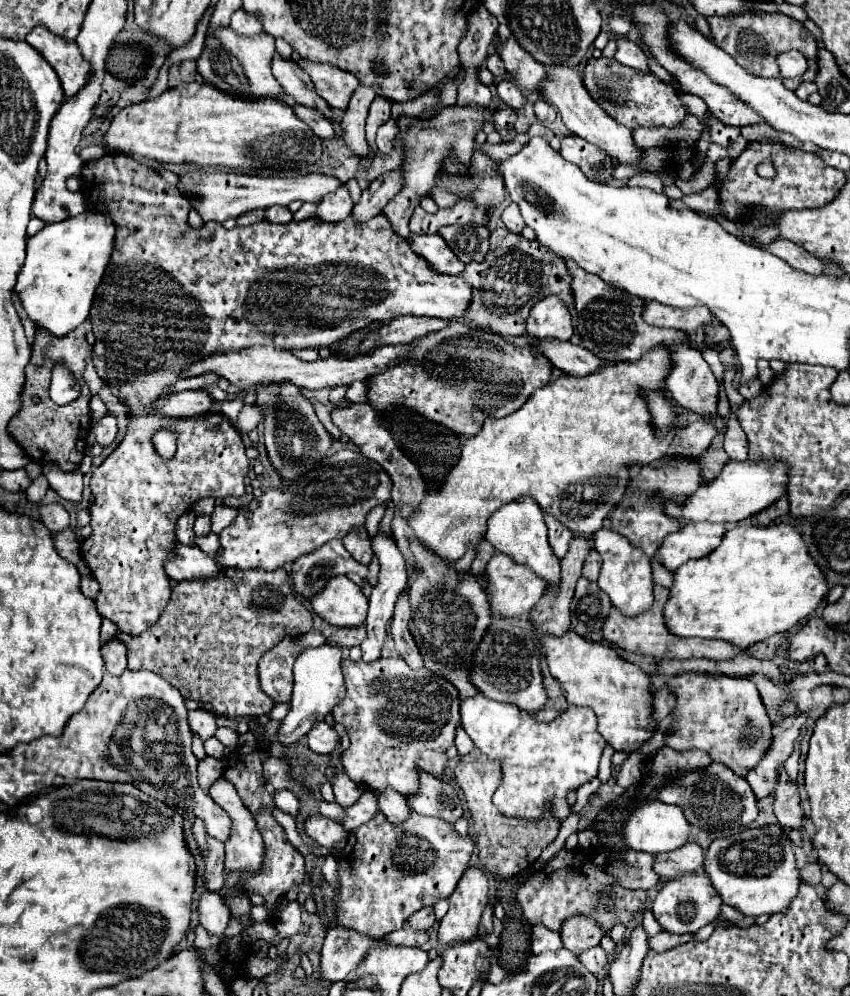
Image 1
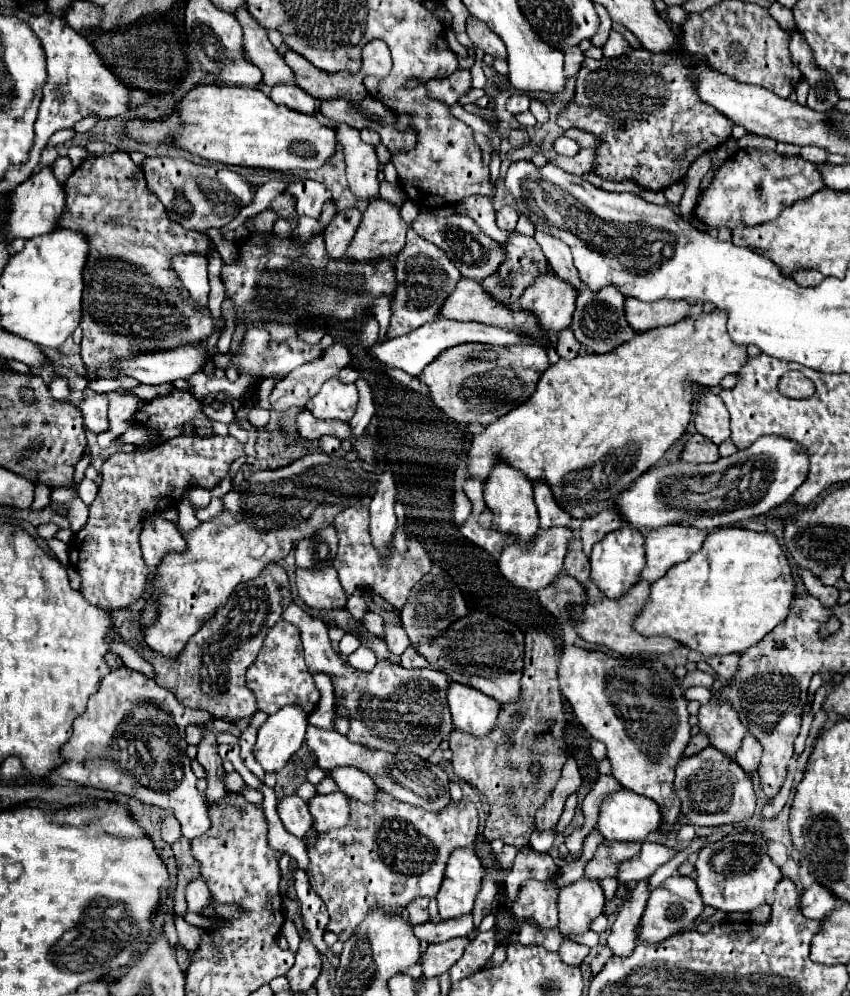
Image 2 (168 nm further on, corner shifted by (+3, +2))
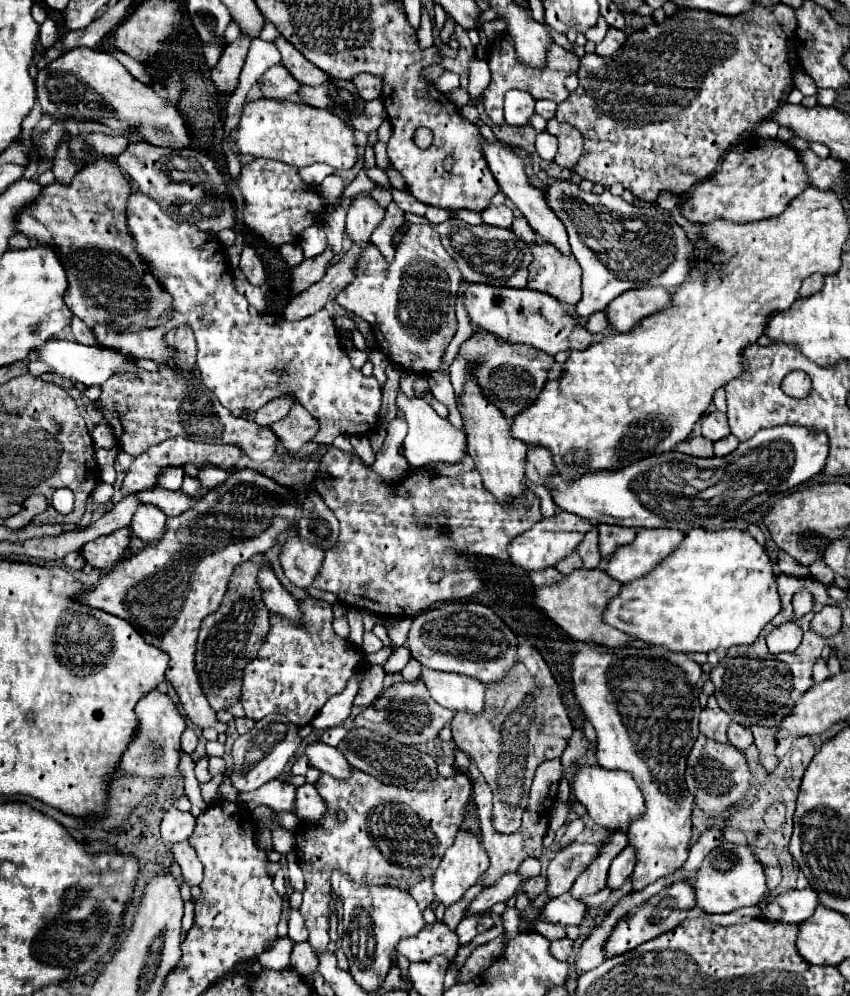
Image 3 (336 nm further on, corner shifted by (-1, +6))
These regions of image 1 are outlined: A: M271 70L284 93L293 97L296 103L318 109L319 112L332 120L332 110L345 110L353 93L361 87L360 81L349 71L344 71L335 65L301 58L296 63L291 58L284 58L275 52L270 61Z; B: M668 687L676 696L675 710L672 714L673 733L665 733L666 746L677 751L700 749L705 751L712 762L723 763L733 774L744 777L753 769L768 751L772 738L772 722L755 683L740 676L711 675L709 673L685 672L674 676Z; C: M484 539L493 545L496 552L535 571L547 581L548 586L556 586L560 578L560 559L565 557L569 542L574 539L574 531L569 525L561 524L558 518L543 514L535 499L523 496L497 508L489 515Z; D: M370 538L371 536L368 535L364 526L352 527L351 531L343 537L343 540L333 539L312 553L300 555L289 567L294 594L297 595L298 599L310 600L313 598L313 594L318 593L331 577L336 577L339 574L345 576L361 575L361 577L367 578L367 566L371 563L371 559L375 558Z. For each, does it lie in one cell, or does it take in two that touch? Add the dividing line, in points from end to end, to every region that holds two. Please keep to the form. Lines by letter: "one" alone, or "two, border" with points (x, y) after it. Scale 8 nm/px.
A: two, border (298, 63), (298, 66), (309, 77), (314, 90), (332, 109)
B: one
C: two, border (544, 514), (543, 519), (547, 529), (548, 543), (559, 559)
D: two, border (342, 540), (342, 545), (350, 556), (366, 566)

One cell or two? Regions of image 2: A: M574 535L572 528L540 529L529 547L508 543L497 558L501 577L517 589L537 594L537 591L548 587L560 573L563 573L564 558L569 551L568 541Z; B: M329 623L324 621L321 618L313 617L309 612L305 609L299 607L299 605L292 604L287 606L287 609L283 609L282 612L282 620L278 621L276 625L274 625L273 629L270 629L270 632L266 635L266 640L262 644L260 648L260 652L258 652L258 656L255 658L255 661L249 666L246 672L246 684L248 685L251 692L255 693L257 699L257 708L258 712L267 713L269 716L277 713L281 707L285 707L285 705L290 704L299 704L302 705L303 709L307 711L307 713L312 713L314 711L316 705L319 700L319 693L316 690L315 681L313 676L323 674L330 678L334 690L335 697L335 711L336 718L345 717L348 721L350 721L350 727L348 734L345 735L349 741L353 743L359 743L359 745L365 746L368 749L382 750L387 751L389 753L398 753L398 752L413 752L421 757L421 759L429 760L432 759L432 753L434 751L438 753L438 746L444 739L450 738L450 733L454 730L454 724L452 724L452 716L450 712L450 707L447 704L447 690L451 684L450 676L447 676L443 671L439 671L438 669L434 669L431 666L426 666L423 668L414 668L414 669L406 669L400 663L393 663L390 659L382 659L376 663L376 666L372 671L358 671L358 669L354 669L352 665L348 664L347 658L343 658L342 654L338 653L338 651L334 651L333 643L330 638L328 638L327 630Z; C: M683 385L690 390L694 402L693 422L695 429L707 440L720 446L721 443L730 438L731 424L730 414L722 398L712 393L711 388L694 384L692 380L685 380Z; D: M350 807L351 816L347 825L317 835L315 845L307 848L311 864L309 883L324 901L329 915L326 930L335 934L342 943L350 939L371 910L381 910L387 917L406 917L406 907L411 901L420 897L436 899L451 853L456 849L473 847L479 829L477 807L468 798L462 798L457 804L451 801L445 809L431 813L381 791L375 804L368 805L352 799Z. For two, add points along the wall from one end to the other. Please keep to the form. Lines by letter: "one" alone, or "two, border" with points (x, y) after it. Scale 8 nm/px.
A: one
B: two, border (282, 620), (291, 622), (298, 629), (305, 665), (312, 676)
C: one
D: one

